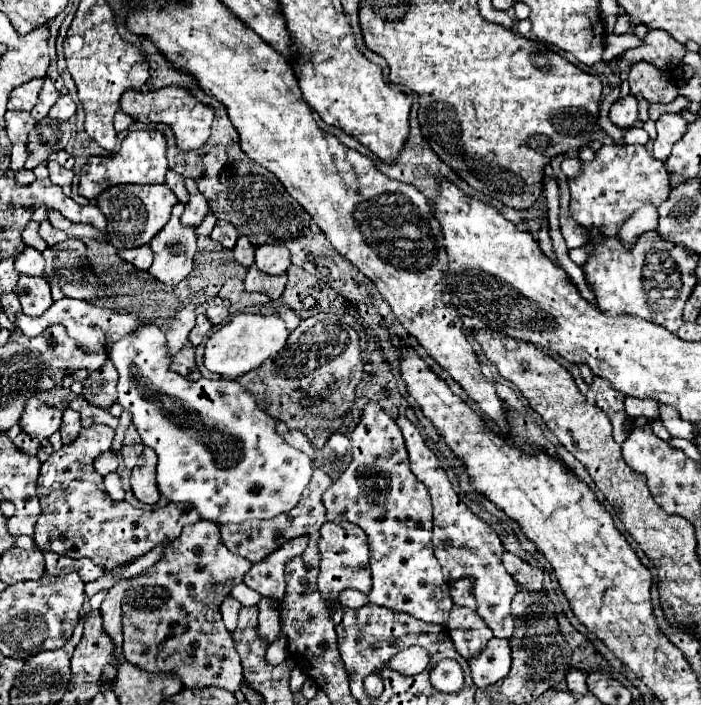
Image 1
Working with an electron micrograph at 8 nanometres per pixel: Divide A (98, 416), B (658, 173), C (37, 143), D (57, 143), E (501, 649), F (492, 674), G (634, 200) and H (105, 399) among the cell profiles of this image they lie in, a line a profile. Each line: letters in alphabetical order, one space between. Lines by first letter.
A
B G
C D
E F
H

